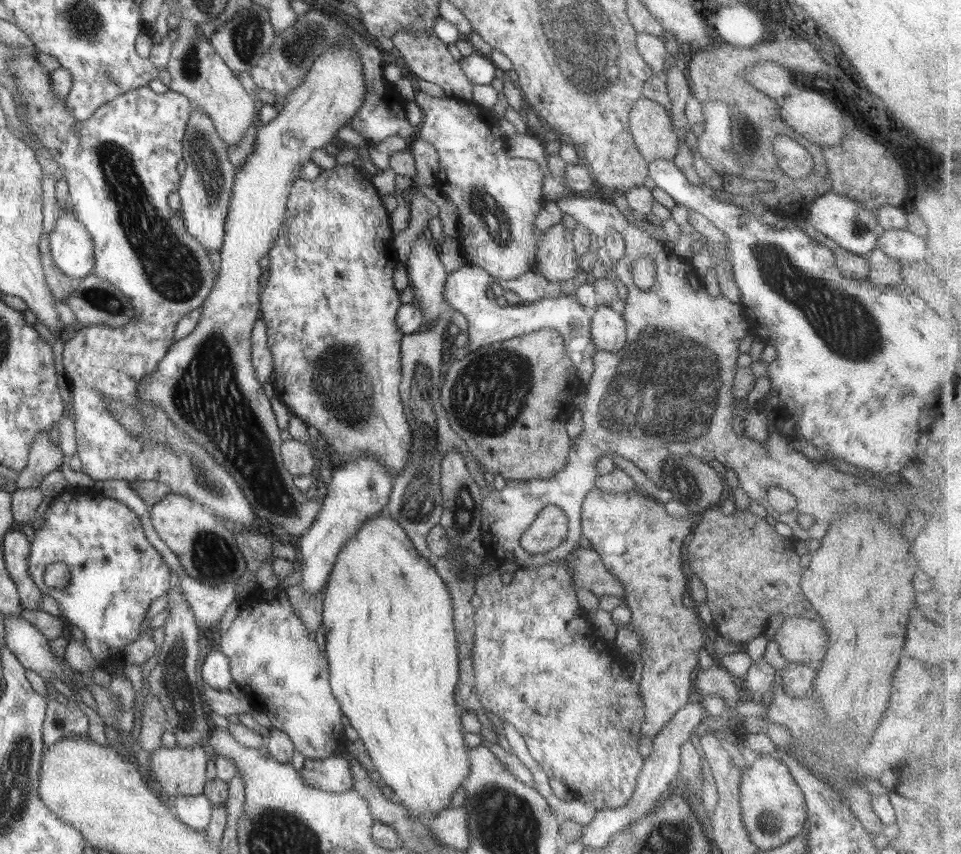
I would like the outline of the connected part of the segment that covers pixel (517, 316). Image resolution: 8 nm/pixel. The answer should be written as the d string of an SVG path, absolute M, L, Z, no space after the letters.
M470 263L461 266L455 270L446 279L444 296L445 303L461 312L468 321L469 342L467 347L456 351L457 356L470 351L475 351L481 346L496 344L510 340L511 338L522 337L524 334L534 332L535 330L553 328L560 336L564 338L565 348L573 364L577 368L579 379L584 383L590 380L594 363L593 356L597 348L591 337L591 309L584 307L580 302L571 295L560 292L554 294L549 303L533 306L506 305L501 307L495 299L489 298L487 290L496 289L496 283L493 282L492 276L483 268Z

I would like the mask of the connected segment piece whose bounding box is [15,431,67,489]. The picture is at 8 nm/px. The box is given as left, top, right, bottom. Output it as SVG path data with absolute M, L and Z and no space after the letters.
M49 432L40 433L31 445L30 463L15 478L16 488L39 488L44 477L60 470L64 461L67 462L67 458L62 449L53 444Z

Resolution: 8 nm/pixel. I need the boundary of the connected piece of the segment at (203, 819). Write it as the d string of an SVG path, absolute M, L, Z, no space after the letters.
M176 796L173 800L171 811L187 827L203 831L209 825L213 804L207 796Z

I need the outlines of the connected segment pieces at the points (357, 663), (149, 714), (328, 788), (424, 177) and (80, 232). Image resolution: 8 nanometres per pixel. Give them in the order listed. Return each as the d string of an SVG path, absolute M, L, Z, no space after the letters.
M384 508L380 514L369 518L360 531L356 531L354 537L342 547L337 554L331 576L327 582L328 589L323 594L324 624L324 652L329 664L329 684L332 694L341 705L341 711L349 718L358 732L358 736L372 759L375 777L386 788L394 792L394 799L405 807L411 816L425 824L437 812L449 808L453 794L461 788L470 774L471 762L468 754L468 746L464 741L464 729L460 721L461 708L455 701L455 689L459 678L459 642L453 623L453 602L449 590L446 588L442 577L427 558L424 558L414 547L412 540L406 535L404 529L392 518L389 511Z
M148 694L143 702L141 712L141 730L137 741L142 750L150 754L157 748L165 748L161 736L165 732L166 712L158 697Z
M334 754L324 760L306 759L298 772L304 784L326 792L340 793L354 788L350 767L346 757Z
M416 138L410 145L410 152L415 156L417 173L412 178L416 186L435 186L436 171L439 169L437 150L426 140Z
M60 208L49 245L56 266L66 276L80 280L94 274L94 240L71 208Z

